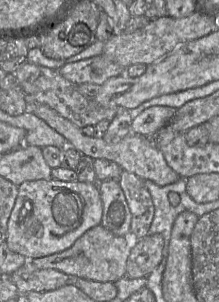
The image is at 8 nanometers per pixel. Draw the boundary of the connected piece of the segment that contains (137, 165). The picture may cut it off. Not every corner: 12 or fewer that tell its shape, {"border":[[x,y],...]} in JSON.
{"border":[[45,104],[29,110],[82,155],[106,159],[158,186],[180,176],[151,138],[89,137]]}

